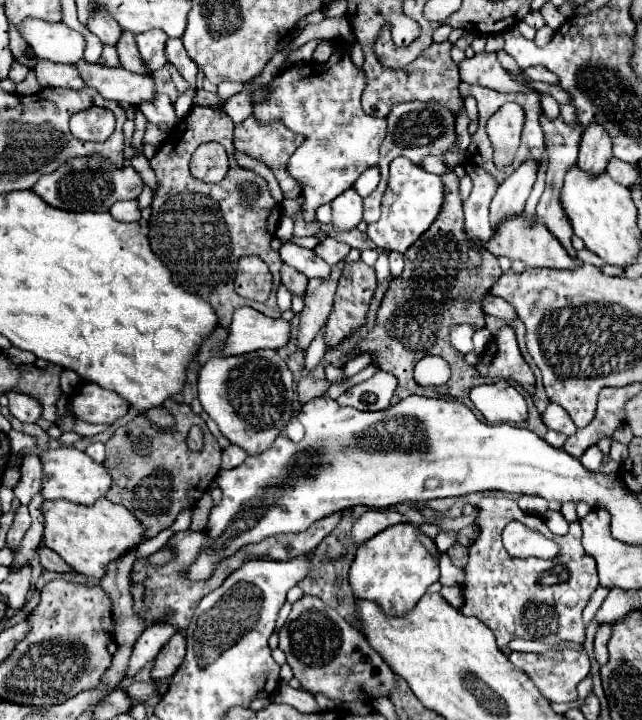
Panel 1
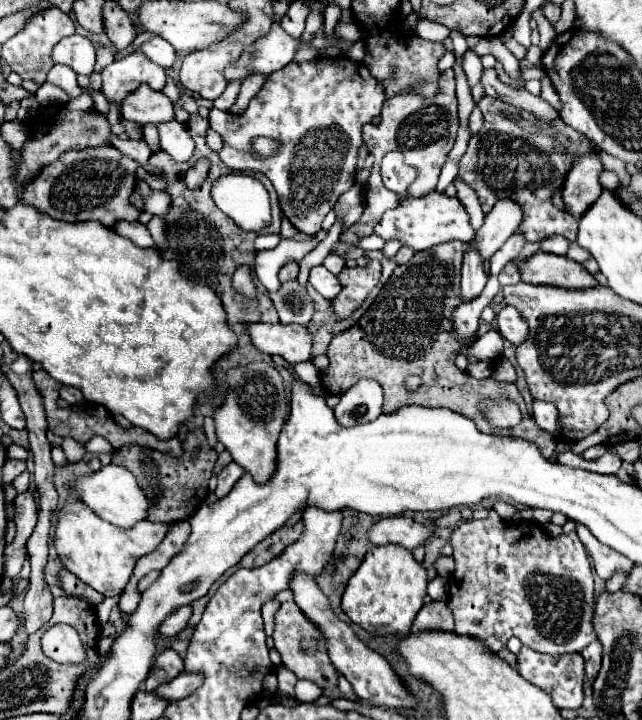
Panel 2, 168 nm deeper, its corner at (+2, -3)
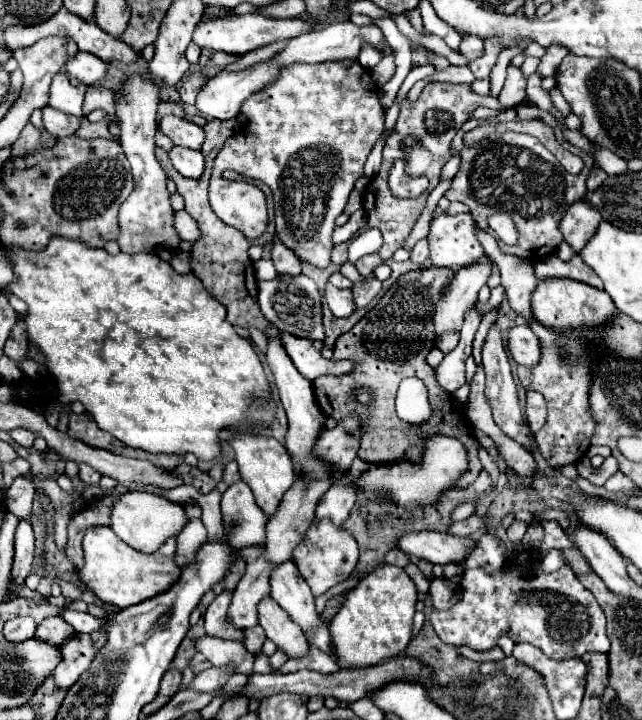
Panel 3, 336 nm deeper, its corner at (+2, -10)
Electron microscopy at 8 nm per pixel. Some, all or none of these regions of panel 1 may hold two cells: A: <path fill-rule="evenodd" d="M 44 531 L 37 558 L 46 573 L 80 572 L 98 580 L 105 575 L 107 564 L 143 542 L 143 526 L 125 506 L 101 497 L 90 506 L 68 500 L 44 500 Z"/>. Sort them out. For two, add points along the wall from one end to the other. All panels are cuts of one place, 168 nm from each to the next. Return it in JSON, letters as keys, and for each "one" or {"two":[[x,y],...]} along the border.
{"A":{"two":[[42,545],[53,549],[73,570]]}}

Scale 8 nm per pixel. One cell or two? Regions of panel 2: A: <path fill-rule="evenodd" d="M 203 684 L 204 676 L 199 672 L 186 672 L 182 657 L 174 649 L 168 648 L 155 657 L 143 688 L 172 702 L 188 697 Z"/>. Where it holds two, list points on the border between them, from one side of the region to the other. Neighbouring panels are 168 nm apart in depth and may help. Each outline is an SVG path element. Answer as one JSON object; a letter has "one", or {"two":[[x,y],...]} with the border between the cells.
{"A":{"two":[[184,671],[182,670],[174,678],[162,684],[154,691]]}}

